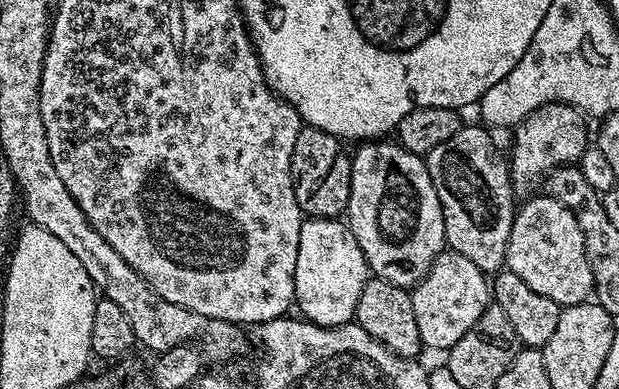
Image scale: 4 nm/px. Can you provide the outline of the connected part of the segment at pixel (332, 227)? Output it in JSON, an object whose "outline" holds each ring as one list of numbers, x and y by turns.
{"outline":[[305,218,299,230,299,258,295,258,295,308,304,319,326,330,348,324,357,315,359,294,371,279,369,264,348,223,341,218]]}

